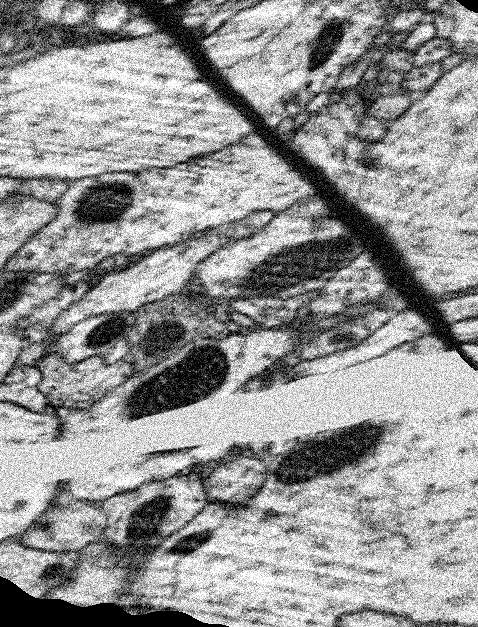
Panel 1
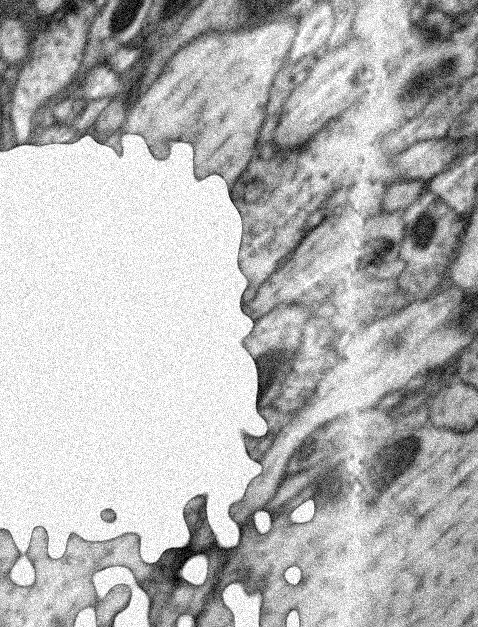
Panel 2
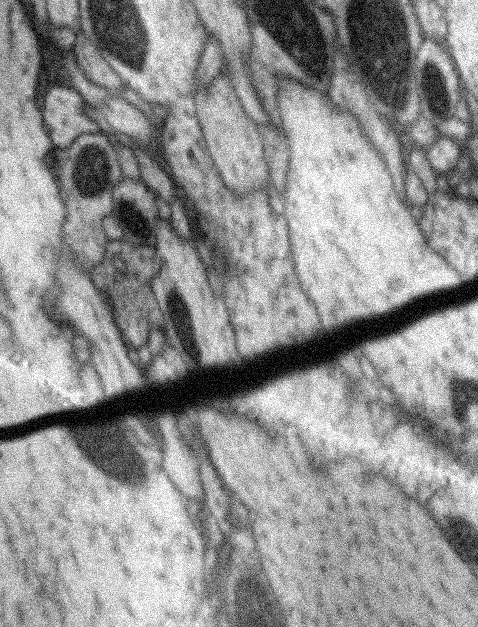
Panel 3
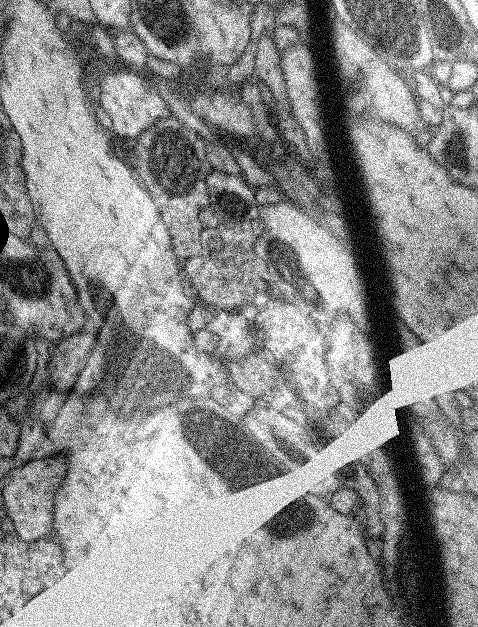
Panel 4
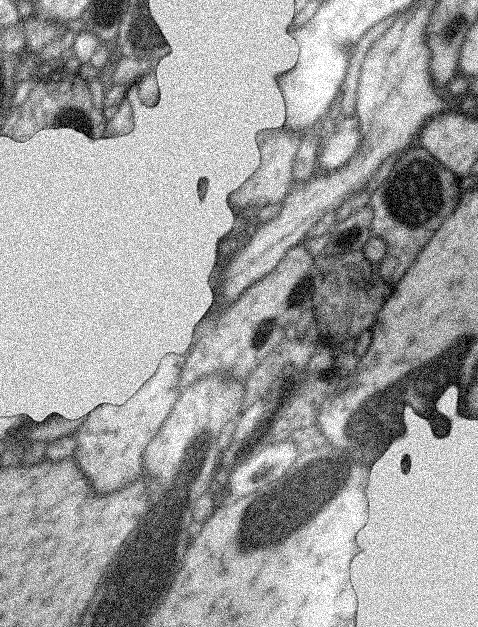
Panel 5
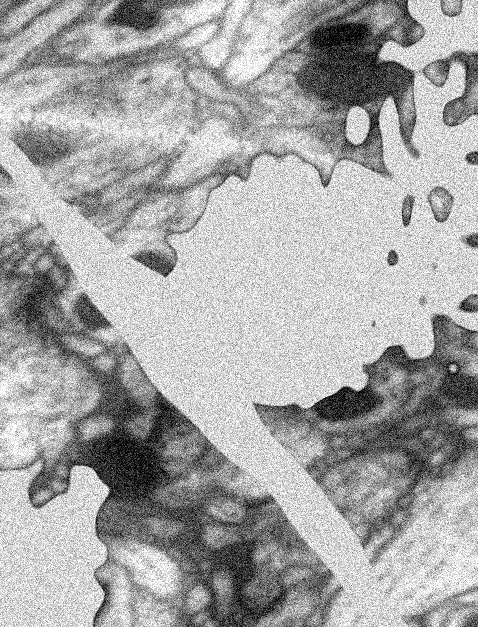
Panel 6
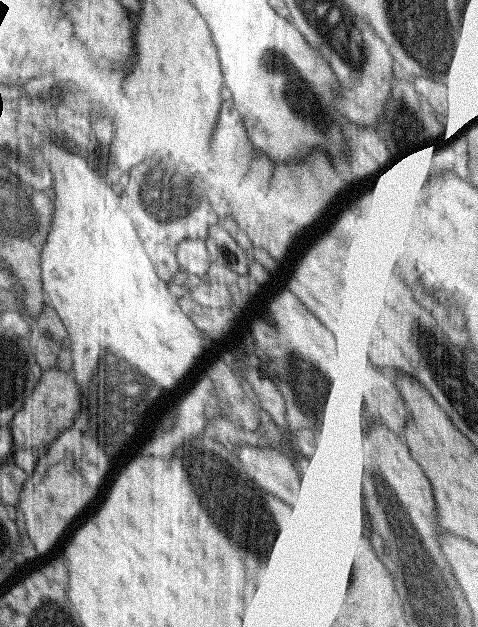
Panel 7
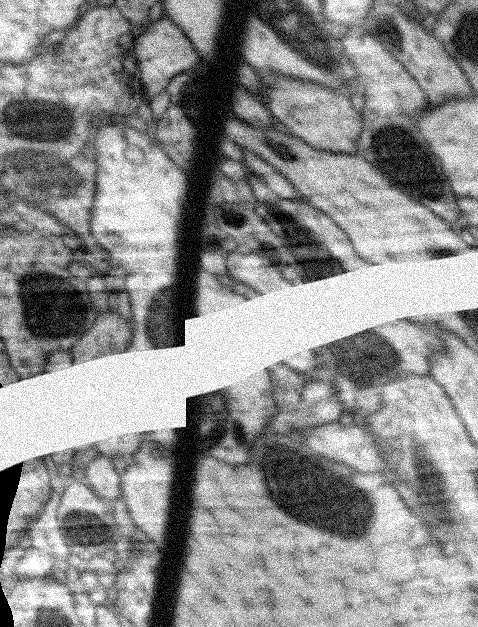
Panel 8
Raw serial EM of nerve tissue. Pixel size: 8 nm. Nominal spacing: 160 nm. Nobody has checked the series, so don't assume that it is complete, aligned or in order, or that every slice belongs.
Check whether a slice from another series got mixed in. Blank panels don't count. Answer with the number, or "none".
6

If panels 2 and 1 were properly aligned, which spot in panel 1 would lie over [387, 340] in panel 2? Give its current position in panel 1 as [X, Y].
[203, 354]

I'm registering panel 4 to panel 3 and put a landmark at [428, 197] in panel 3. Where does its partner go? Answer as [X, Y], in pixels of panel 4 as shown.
[436, 118]

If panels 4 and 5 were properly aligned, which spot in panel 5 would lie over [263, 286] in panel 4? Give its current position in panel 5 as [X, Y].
[326, 309]

